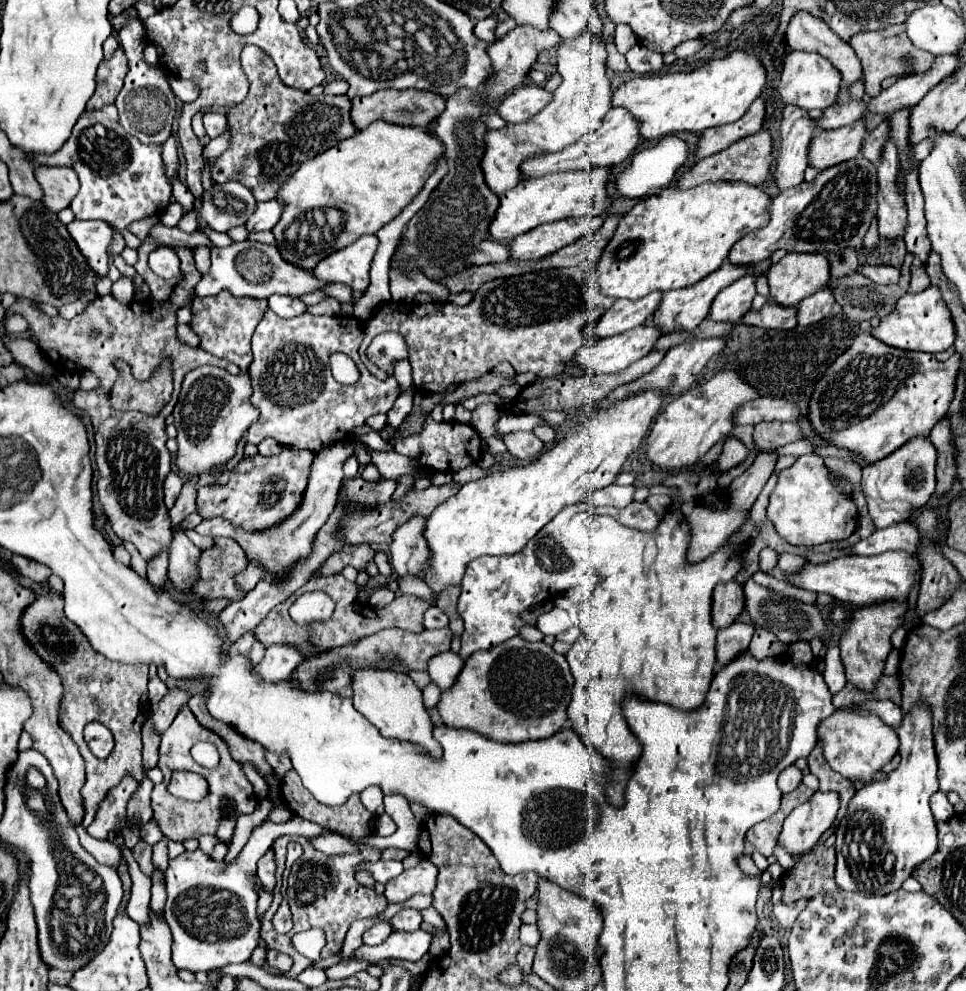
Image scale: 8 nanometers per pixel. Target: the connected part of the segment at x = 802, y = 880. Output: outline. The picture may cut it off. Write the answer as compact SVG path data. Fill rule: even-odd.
M819 844L811 852L795 856L793 868L783 872L781 888L783 888L783 904L791 904L795 900L809 900L815 894L837 890L833 872L835 872L835 848Z

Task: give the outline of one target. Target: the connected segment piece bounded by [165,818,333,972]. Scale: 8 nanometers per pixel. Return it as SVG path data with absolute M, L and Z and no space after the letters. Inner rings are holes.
M295 818L287 824L275 824L265 820L253 830L249 842L235 856L235 860L213 860L201 850L183 852L175 860L169 860L165 872L167 904L165 920L173 934L173 964L191 972L211 972L227 964L247 962L253 950L259 946L261 922L257 918L257 892L253 888L253 876L259 858L271 848L271 844L283 834L299 834L315 838L321 834L333 834L333 830L321 828L315 822Z

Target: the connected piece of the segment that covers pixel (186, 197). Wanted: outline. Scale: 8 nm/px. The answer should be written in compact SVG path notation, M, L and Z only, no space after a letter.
M179 174L173 178L173 196L175 196L175 200L185 208L185 212L187 212L187 210L193 206L193 202L195 202L193 194L191 194L189 188L181 182Z

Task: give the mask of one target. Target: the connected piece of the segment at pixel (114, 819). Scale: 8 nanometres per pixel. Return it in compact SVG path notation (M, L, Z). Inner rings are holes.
M127 774L115 788L107 792L87 832L95 838L107 838L107 834L127 818L127 802L133 798L137 788L139 788L139 782Z

